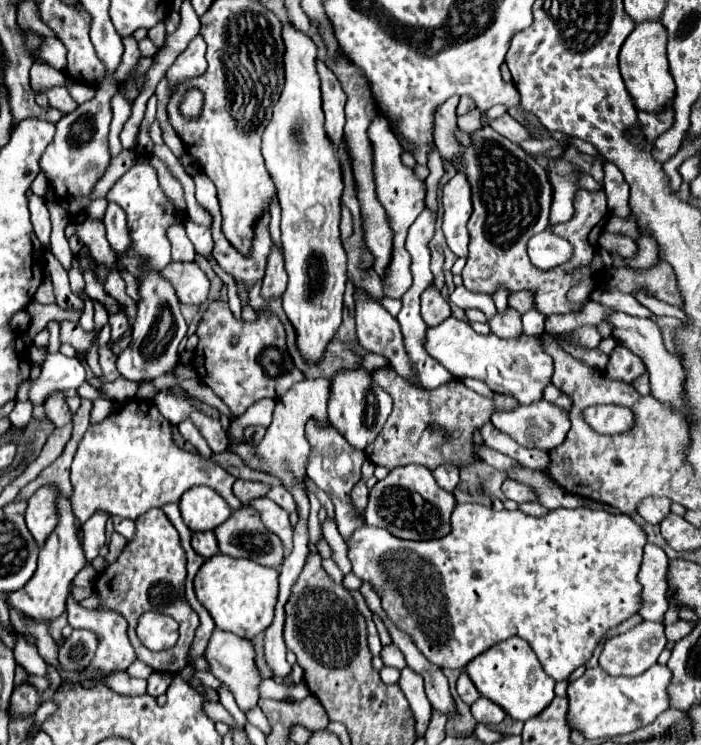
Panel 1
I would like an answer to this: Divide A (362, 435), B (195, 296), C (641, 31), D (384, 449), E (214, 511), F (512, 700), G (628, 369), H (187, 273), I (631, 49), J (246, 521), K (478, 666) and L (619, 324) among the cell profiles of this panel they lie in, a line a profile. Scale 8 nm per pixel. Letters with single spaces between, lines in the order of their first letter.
A
B H
C I
D
E
F K
G
J
L

